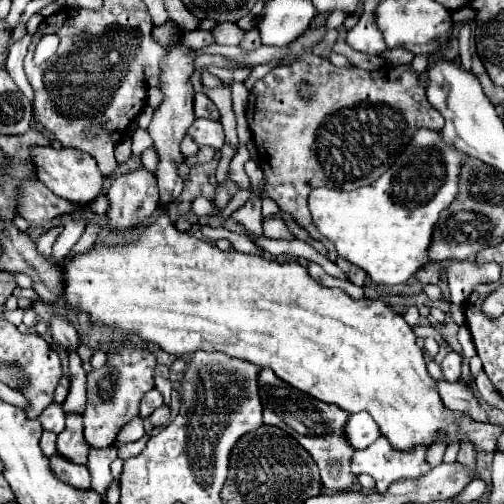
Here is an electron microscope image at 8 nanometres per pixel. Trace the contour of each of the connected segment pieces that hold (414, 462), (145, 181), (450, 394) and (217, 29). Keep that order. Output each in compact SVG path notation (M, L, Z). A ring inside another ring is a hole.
M379 437L373 445L353 455L353 473L367 473L375 479L377 491L385 493L397 479L417 479L431 471L425 455L428 448L417 445L409 451L397 451L387 437Z
M145 167L115 175L107 191L111 207L107 211L109 225L129 229L141 225L159 205L157 179Z
M437 381L435 389L441 395L441 401L447 409L451 411L469 411L469 415L475 421L487 421L487 413L479 407L473 391L469 387L463 387L459 383L447 383L447 381Z
M231 21L217 23L211 29L211 33L213 33L213 39L217 45L239 45L245 37L245 31L237 23L231 23Z

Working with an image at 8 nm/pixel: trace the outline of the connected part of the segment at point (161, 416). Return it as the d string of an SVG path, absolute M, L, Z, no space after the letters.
M161 405L161 407L157 407L155 411L153 411L153 415L151 415L151 423L155 425L155 427L161 427L161 425L167 425L169 423L169 407L167 405Z

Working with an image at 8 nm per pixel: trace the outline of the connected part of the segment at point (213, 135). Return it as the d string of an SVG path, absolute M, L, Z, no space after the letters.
M195 119L193 125L187 129L187 135L199 145L199 147L215 147L219 149L225 141L223 135L223 127L219 121L211 121L211 119Z

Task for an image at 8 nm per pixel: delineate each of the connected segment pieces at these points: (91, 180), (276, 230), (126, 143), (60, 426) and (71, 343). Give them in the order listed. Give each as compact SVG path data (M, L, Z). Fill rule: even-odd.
M35 145L29 149L29 159L33 161L33 167L35 167L35 173L37 177L59 197L71 201L71 203L77 203L77 205L85 205L85 203L91 203L99 197L101 193L101 185L103 185L103 177L99 173L99 167L97 167L97 161L93 161L93 157L85 151L77 151L77 149L71 149L71 147L61 147L61 149L55 149L55 147L41 147L41 145Z
M267 215L267 217L263 217L263 235L269 237L269 239L283 239L283 241L293 241L293 239L297 239L297 237L289 231L287 223L285 223L281 217L277 217L277 215Z
M127 137L127 139L123 139L119 145L117 145L117 149L115 149L115 159L119 161L119 163L123 163L123 161L127 161L131 157L131 139Z
M51 403L49 407L43 409L43 413L39 415L39 423L45 431L53 431L53 433L61 433L65 429L65 411L61 409L61 405Z
M53 317L51 319L51 335L55 339L55 343L69 349L77 349L79 346L79 337L73 325L69 325L69 321L61 319L61 317Z

